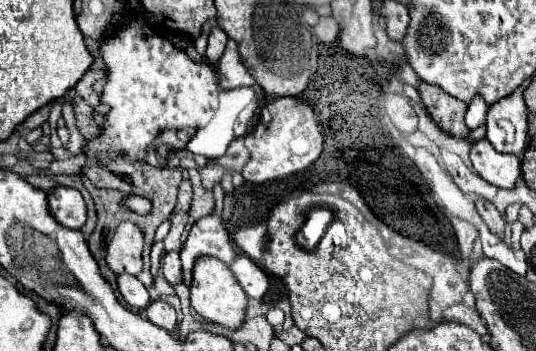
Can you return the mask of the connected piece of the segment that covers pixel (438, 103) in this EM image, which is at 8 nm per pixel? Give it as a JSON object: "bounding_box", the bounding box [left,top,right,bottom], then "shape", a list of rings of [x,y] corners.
{"bounding_box":[419,83,469,139],"shape":[[[427,83],[419,85],[419,95],[437,125],[441,125],[445,131],[449,131],[457,139],[469,133],[469,127],[465,125],[465,109],[467,109],[465,101],[455,99],[447,95],[441,87],[427,85]]]}

